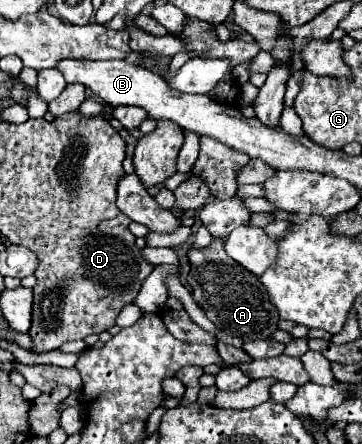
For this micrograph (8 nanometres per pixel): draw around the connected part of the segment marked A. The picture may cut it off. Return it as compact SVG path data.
M212 240L212 244L206 248L190 248L188 260L192 264L188 274L192 296L206 316L216 324L216 328L230 336L238 336L244 342L270 338L278 330L280 316L274 312L274 304L270 304L270 298L266 296L266 288L258 284L258 276L246 272L246 268L234 264L234 260L226 256L224 240Z

